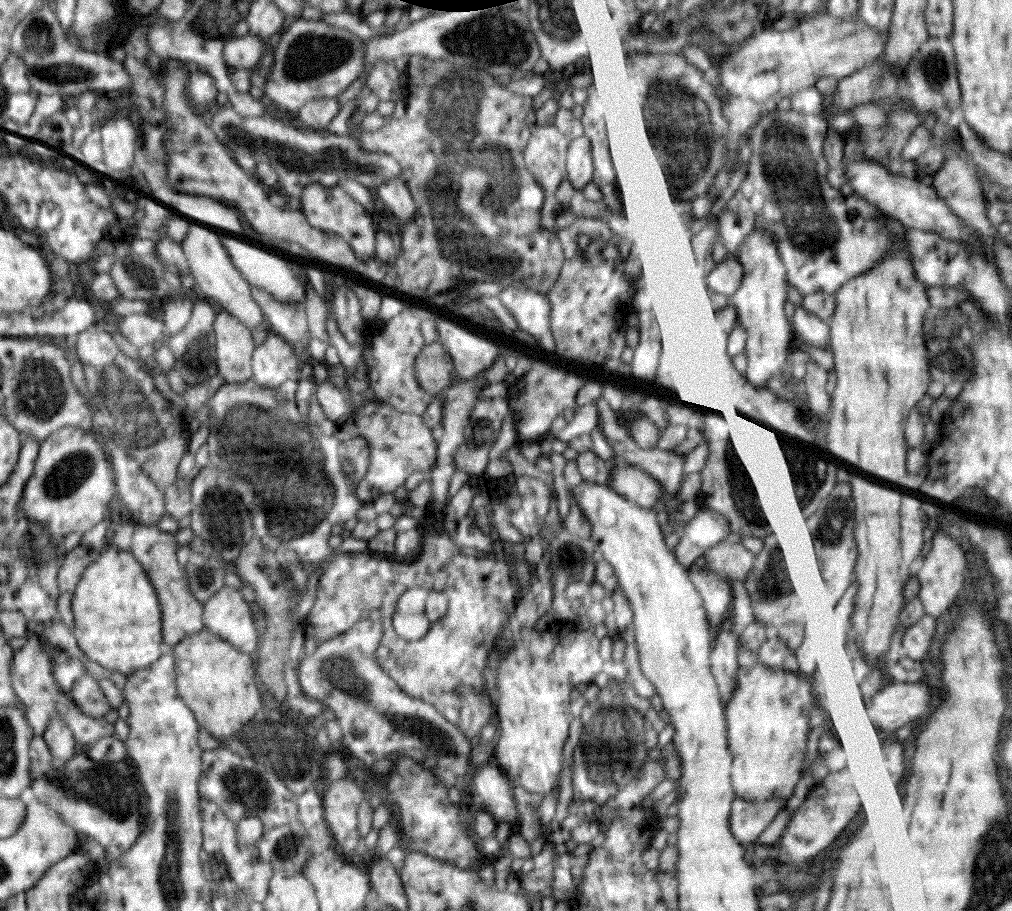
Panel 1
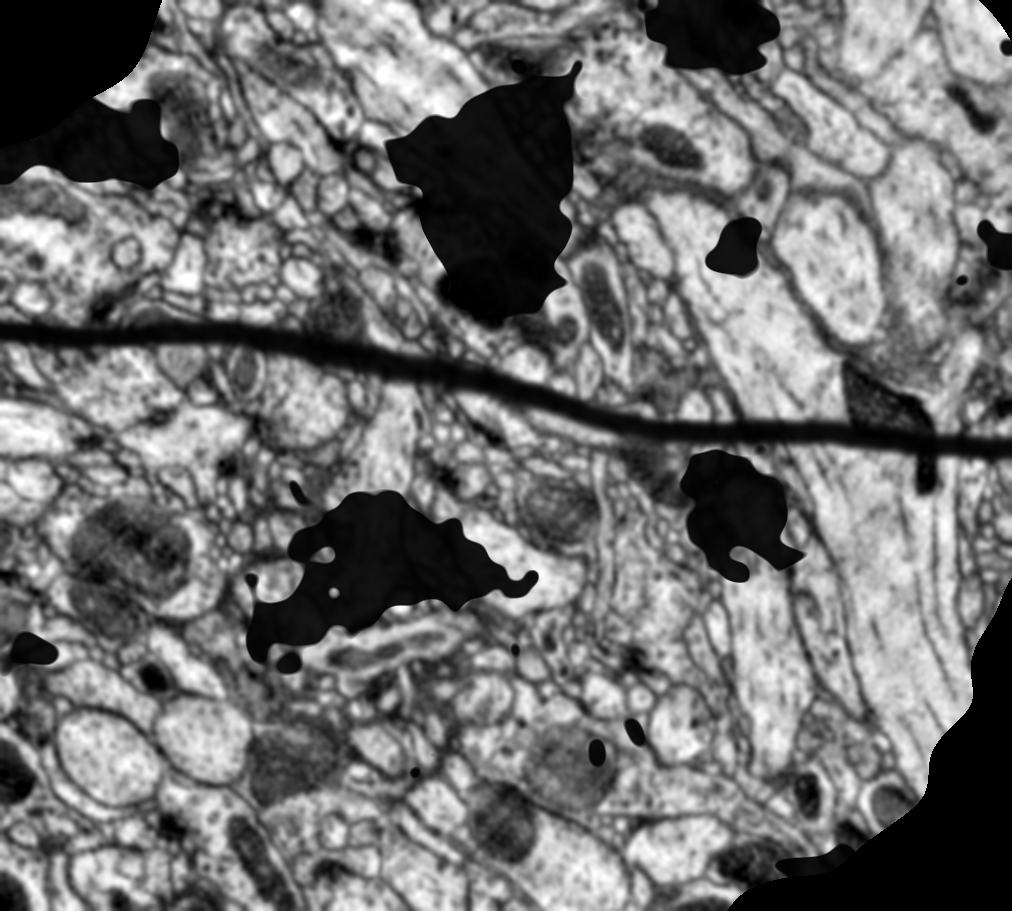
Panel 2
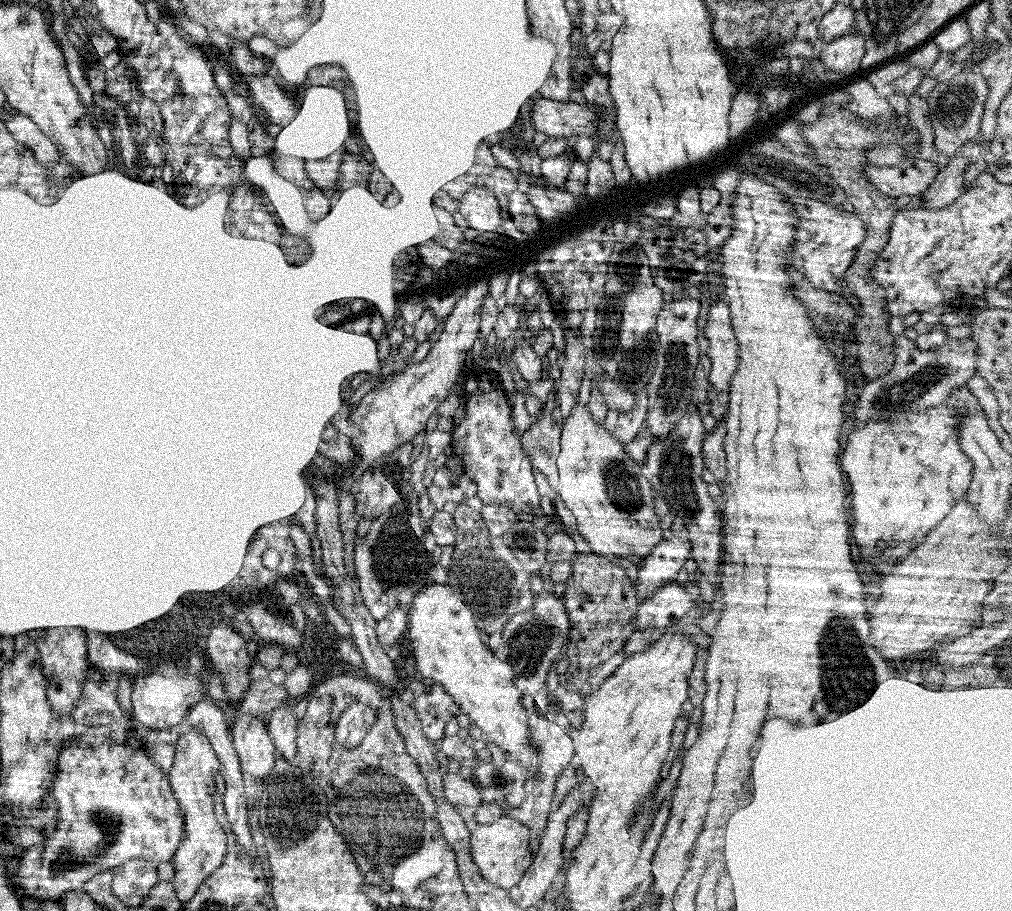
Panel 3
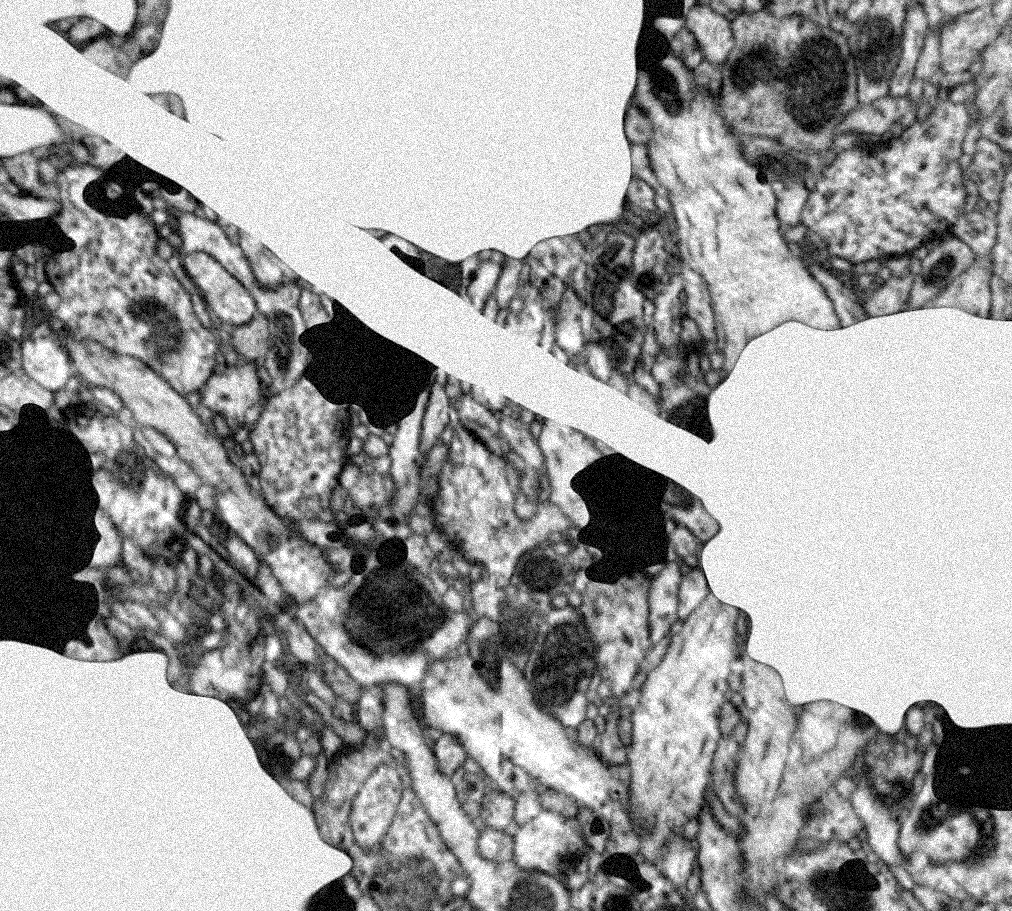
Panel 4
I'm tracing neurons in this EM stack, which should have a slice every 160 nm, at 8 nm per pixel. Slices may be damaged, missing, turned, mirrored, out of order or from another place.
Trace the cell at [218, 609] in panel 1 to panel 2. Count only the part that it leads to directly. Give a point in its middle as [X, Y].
[192, 674]

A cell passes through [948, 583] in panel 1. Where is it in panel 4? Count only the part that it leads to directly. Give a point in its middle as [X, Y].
[699, 306]

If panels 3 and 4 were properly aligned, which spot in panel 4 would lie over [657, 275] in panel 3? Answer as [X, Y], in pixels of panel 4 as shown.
[646, 274]

